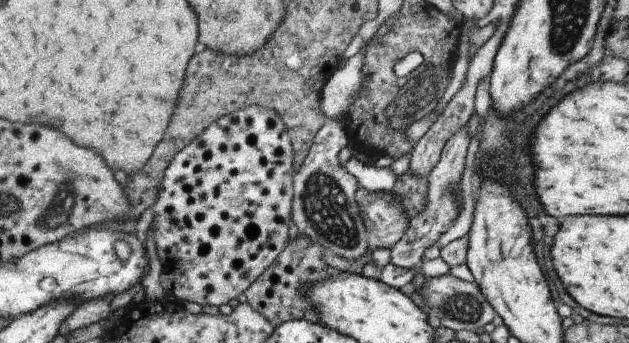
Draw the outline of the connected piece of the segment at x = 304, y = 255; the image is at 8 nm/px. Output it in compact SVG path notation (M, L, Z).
M300 235L296 243L290 243L284 249L280 259L260 277L260 281L256 281L252 289L244 293L248 303L256 311L266 315L276 327L290 323L290 321L320 323L320 311L316 311L314 299L308 299L308 291L312 289L312 285L320 285L320 281L328 281L328 277L336 273L322 261L322 253L326 253L324 245L314 243L310 237Z

